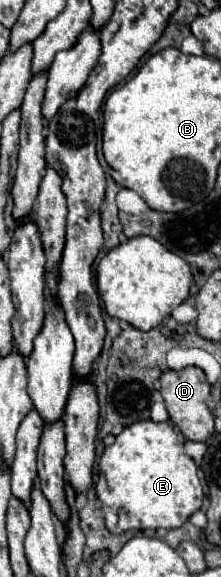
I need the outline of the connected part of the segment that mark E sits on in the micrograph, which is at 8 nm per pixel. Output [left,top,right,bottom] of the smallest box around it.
[95,421,204,534]

